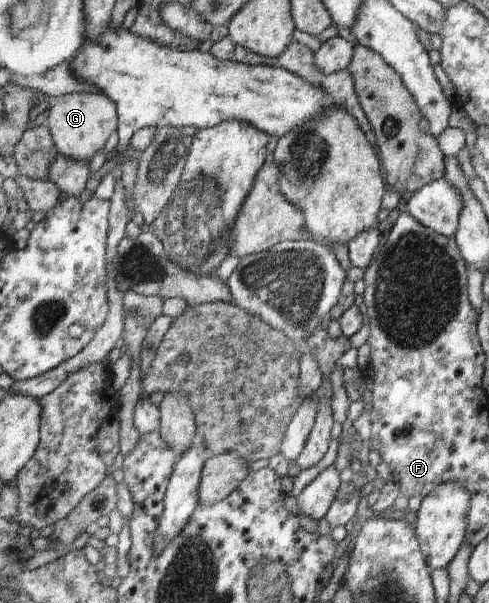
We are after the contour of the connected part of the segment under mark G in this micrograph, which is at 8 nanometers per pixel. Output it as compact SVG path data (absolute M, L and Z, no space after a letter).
M78 92L53 100L44 123L60 154L93 164L96 151L103 149L109 135L117 130L117 121L116 104L106 94Z

